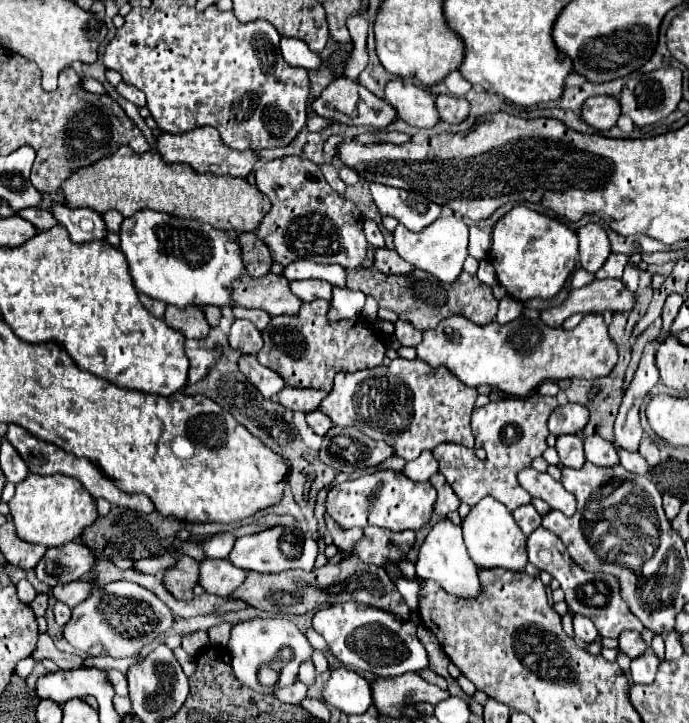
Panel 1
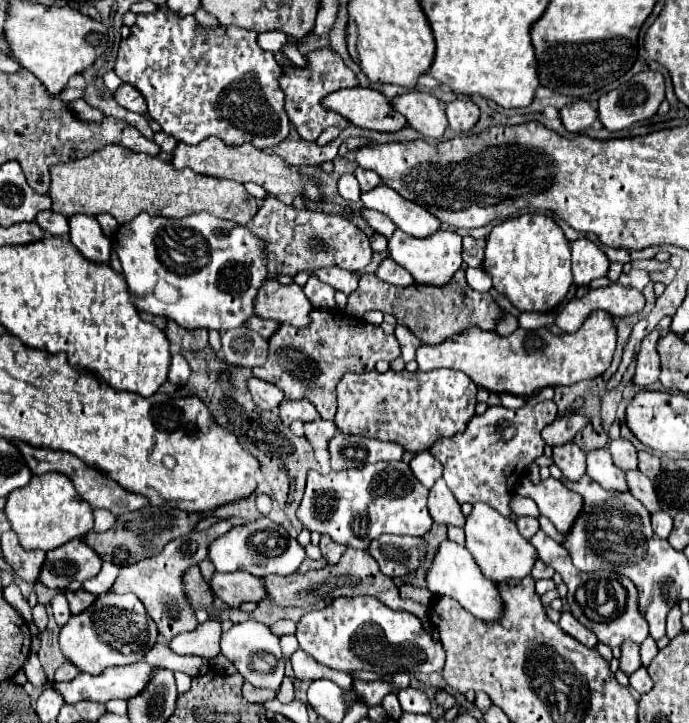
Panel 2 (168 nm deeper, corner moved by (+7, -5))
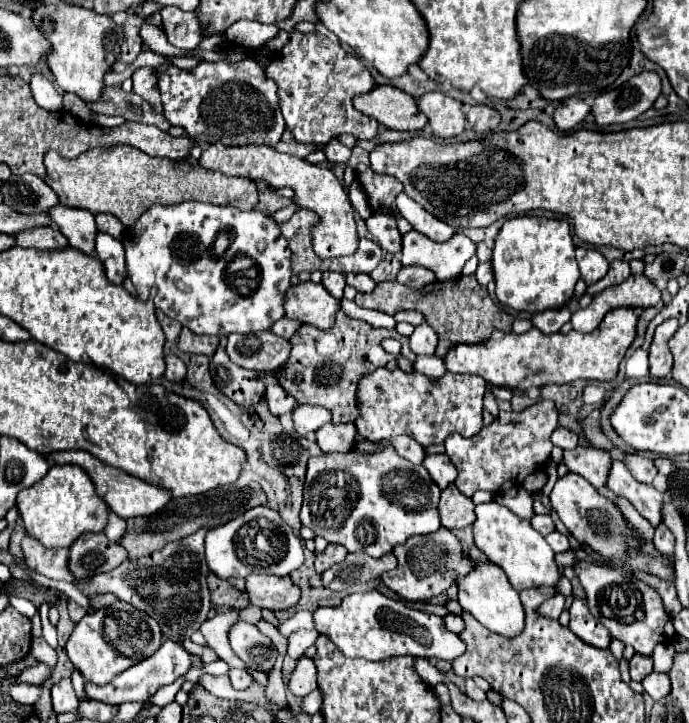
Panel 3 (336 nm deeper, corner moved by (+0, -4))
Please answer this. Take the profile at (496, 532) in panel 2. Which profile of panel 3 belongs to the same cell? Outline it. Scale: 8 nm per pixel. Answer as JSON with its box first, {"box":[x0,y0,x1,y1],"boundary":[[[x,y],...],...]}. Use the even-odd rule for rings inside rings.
{"box":[474,502,560,592],"boundary":[[[488,502],[488,504],[478,504],[476,506],[476,522],[474,522],[474,544],[486,554],[486,558],[500,566],[510,584],[520,592],[524,588],[534,588],[534,586],[554,586],[560,578],[560,570],[554,562],[554,552],[546,544],[544,536],[538,534],[532,526],[530,520],[518,518],[512,514],[506,506],[498,502]]]}

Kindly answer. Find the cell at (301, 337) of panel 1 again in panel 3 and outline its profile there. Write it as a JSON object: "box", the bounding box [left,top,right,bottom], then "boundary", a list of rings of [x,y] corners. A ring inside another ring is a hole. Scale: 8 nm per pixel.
{"box":[274,312,416,422],"boundary":[[[344,312],[336,314],[334,326],[328,330],[302,324],[288,340],[292,346],[290,358],[282,364],[282,370],[274,378],[290,396],[296,398],[298,404],[318,404],[332,412],[334,422],[352,422],[358,414],[358,408],[354,408],[354,388],[358,384],[358,376],[394,360],[394,356],[382,348],[382,340],[386,338],[396,338],[402,344],[402,356],[414,362],[416,356],[410,352],[408,338],[400,336],[396,330],[374,328],[362,320],[348,318]]]}

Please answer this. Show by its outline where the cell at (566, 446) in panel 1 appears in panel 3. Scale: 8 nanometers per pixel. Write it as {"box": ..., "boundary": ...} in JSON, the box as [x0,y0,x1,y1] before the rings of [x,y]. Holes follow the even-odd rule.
{"box":[562,446,612,488],"boundary":[[[578,446],[574,450],[564,450],[562,462],[568,466],[568,470],[586,478],[594,488],[600,488],[606,484],[606,476],[608,476],[612,458],[606,450]]]}

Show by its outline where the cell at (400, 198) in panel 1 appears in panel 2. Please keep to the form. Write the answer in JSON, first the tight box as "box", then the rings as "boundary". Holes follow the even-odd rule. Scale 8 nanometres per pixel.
{"box":[361,185,441,239],"boundary":[[[387,185],[375,187],[371,193],[363,193],[361,201],[367,209],[385,213],[401,231],[419,239],[433,235],[441,227],[439,219],[435,219],[427,209],[399,197],[399,193]]]}

